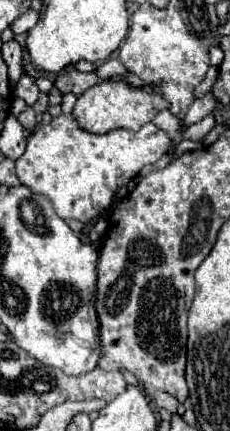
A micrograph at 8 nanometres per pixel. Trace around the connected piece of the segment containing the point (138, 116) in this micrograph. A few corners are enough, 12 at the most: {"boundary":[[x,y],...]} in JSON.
{"boundary":[[103,80],[79,96],[81,128],[139,130],[169,102],[127,80]]}

